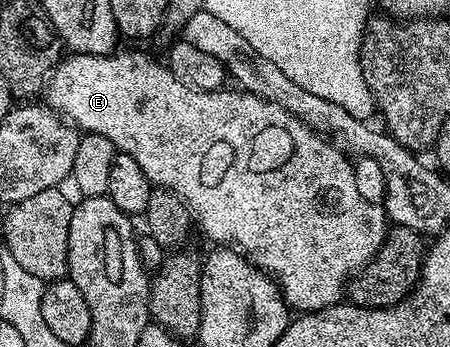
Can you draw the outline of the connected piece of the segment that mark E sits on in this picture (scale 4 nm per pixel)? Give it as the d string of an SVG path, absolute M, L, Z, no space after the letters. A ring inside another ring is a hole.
M118 50L108 56L75 52L59 59L58 65L45 81L44 97L46 96L46 100L44 99L44 104L59 116L68 118L69 123L77 126L83 133L95 132L106 136L114 143L118 152L132 154L132 158L136 158L136 162L140 162L140 170L144 170L146 179L150 181L151 185L166 188L183 200L190 210L197 230L199 228L208 239L215 240L213 242L215 245L233 246L246 259L253 262L257 268L269 272L278 283L278 287L281 288L282 297L295 313L319 312L328 306L339 303L344 296L344 285L374 259L374 255L386 240L388 231L388 217L384 203L386 187L384 186L384 178L380 174L380 166L376 166L376 162L362 158L353 168L350 165L351 157L347 153L320 133L313 132L308 125L300 122L300 118L296 118L288 110L284 110L284 106L264 102L264 98L256 98L250 92L226 91L205 92L199 88L184 86L184 82L180 82L174 77L163 61L161 64L160 61L153 60L152 57L145 56L142 52L121 52Z

